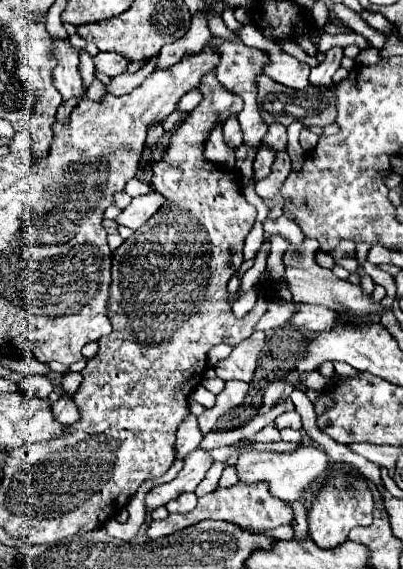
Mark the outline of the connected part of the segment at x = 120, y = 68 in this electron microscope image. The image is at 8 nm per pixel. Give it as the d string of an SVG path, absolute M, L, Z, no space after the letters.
M99 52L99 54L93 58L93 62L95 62L95 70L107 74L109 78L127 72L127 66L131 64L129 58L117 54L117 52Z

